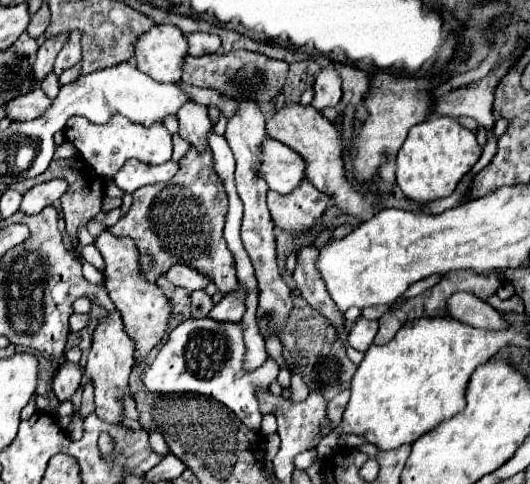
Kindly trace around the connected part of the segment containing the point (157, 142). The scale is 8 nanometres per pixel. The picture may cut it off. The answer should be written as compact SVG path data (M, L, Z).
M76 115L68 119L64 135L70 143L76 145L80 155L94 167L94 171L98 171L98 175L108 179L112 179L120 171L120 167L132 157L148 165L160 165L170 161L172 157L172 135L166 131L162 123L156 123L152 127L142 127L122 115L116 115L106 125L96 125L86 117Z

